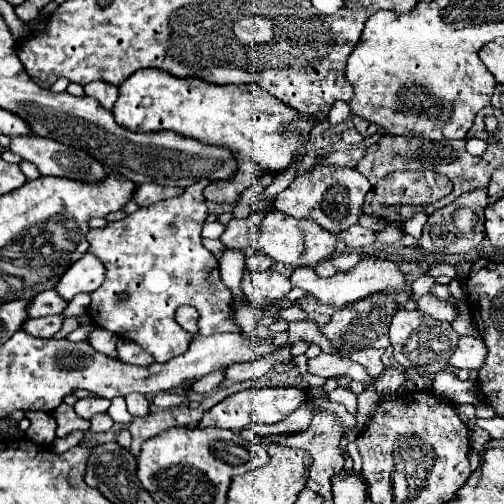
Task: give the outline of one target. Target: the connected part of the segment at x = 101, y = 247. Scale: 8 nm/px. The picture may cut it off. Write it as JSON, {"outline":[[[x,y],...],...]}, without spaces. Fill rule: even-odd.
{"outline":[[[197,181],[191,187],[187,187],[185,193],[179,197],[165,199],[149,207],[141,207],[139,211],[127,215],[125,219],[109,223],[105,229],[91,229],[87,235],[91,243],[89,253],[95,253],[95,257],[99,257],[107,267],[107,281],[103,281],[103,285],[91,293],[89,305],[91,321],[97,327],[133,339],[147,353],[151,353],[157,363],[167,363],[169,359],[183,355],[195,337],[193,333],[187,333],[175,323],[175,309],[179,305],[193,305],[199,311],[199,335],[241,333],[241,327],[235,325],[233,321],[231,309],[233,295],[221,281],[219,261],[201,245],[201,229],[209,215],[203,197],[203,189],[207,185],[209,181]],[[123,291],[129,295],[129,299],[117,303],[117,295]]]}

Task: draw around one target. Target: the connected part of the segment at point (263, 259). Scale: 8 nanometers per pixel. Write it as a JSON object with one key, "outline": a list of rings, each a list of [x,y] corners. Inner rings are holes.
{"outline":[[[251,255],[247,259],[245,271],[267,271],[267,269],[271,269],[271,265],[273,265],[273,261],[267,255]]]}

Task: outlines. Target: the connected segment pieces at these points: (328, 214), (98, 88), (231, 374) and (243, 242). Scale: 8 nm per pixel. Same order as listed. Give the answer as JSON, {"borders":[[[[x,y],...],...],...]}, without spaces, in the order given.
{"borders":[[[[315,165],[313,171],[295,177],[291,185],[273,199],[273,207],[295,219],[311,219],[331,233],[341,233],[359,221],[363,199],[369,189],[371,185],[357,169]]],[[[91,81],[91,85],[85,85],[85,93],[99,99],[99,103],[107,109],[113,109],[113,103],[117,101],[119,87],[111,85],[107,81]]],[[[263,357],[247,361],[247,363],[235,363],[231,367],[227,367],[227,379],[231,381],[247,381],[256,380],[263,377],[269,371],[269,363],[263,361]]],[[[255,211],[247,219],[231,219],[227,223],[227,231],[223,233],[221,241],[227,245],[227,249],[231,247],[247,249],[249,245],[253,245],[251,231],[255,231],[261,225],[261,221],[263,221],[263,211]]]]}

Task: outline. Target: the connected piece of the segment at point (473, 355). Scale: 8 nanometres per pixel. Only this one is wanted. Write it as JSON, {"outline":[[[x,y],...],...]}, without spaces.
{"outline":[[[459,337],[457,351],[449,359],[449,365],[455,369],[481,369],[485,359],[487,359],[487,347],[481,339]]]}

